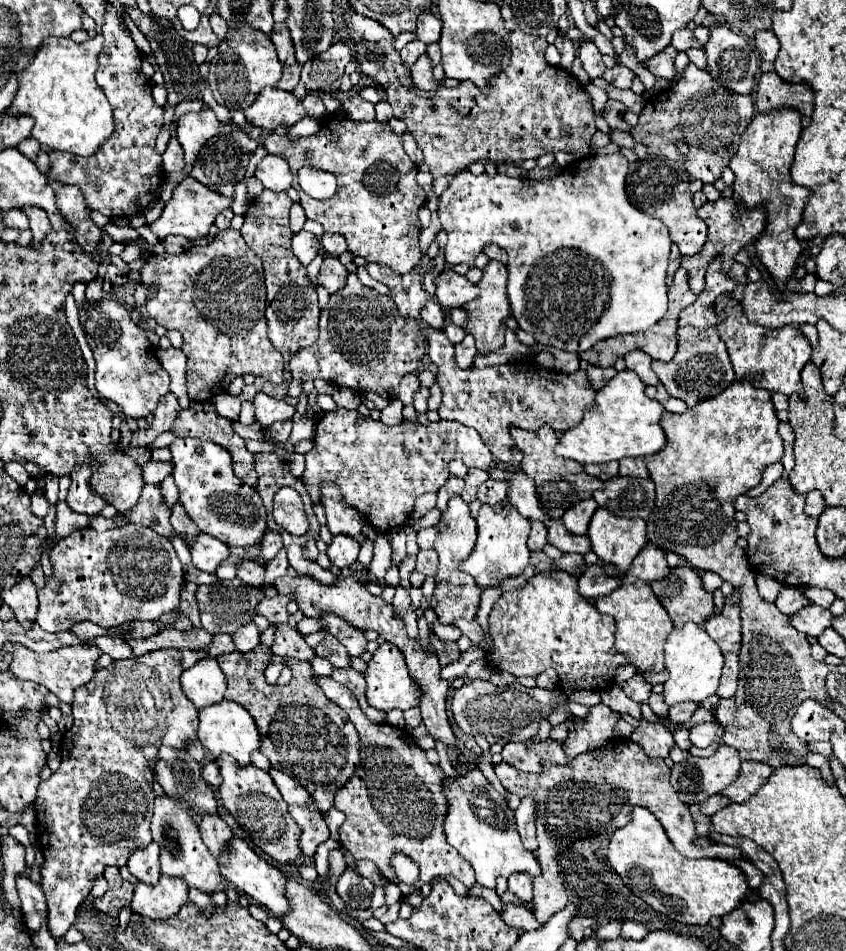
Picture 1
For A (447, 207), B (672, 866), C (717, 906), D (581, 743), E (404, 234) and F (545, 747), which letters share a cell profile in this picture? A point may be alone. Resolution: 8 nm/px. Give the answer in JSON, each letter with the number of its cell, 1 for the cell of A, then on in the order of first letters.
{"A":1,"B":2,"C":2,"D":3,"E":4,"F":5}

